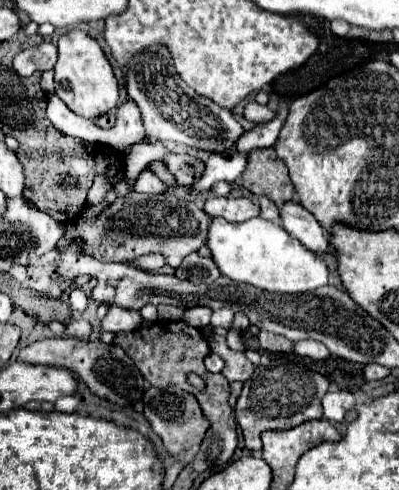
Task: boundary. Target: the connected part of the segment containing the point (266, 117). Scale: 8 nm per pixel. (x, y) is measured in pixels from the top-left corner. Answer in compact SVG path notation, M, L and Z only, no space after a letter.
M256 101L248 103L244 109L244 117L256 125L264 125L268 121L272 121L276 117L276 113L272 109L268 109L266 105L258 105Z

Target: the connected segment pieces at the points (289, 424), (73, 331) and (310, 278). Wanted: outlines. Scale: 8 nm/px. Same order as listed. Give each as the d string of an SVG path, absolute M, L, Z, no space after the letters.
M268 357L254 369L254 375L244 383L236 403L236 421L242 429L244 443L250 451L260 451L262 431L292 429L304 421L322 417L322 397L328 393L330 381L310 369L304 369L284 357Z
M76 319L76 321L70 321L66 325L66 333L70 337L80 337L80 339L88 339L90 333L92 333L92 325L86 321L86 319Z
M222 217L212 219L208 249L212 251L212 257L222 275L238 283L254 285L262 291L306 293L328 283L326 263L294 237L290 237L280 225L270 223L262 217L254 217L242 223L230 223Z

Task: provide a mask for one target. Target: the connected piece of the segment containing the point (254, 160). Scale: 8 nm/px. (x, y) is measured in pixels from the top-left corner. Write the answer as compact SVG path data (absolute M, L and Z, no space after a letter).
M274 147L258 149L248 155L248 165L242 173L242 185L254 195L266 195L276 205L292 199L292 181L282 159L276 157Z

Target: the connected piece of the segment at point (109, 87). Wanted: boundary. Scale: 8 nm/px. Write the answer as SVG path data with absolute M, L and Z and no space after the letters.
M80 29L66 31L58 37L58 63L54 67L56 95L78 115L94 119L108 113L118 105L118 81L112 73L112 67L98 45L88 33Z

